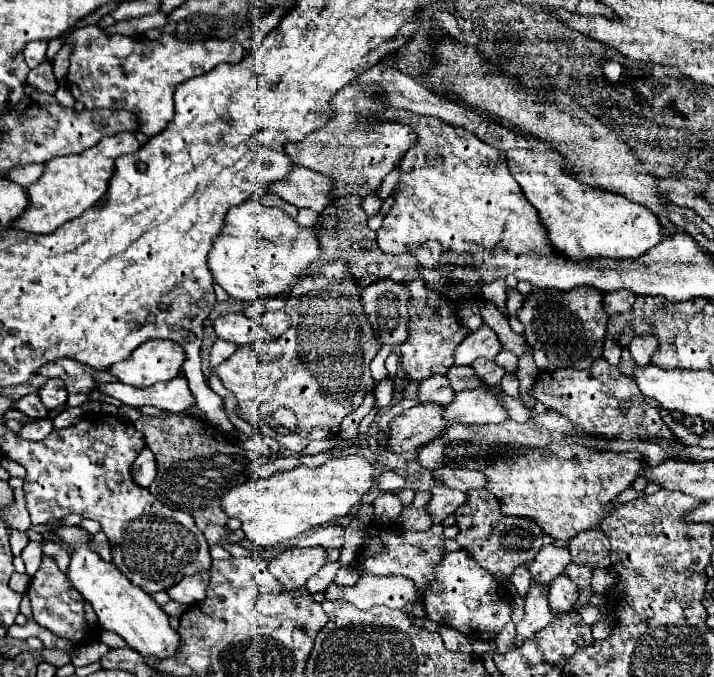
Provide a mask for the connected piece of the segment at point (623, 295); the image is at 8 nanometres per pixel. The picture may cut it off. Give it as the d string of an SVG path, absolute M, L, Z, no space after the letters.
M626 290L624 292L606 292L602 306L608 316L614 316L614 314L628 312L632 308L632 302L634 302L634 296Z

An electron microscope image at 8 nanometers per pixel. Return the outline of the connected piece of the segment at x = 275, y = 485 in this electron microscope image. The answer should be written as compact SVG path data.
M348 456L348 458L338 458L338 460L326 460L322 466L308 468L308 466L298 466L288 472L276 472L270 478L250 478L246 484L230 488L226 494L220 498L220 506L226 512L228 518L238 518L242 522L242 530L246 538L260 548L270 548L276 546L288 538L294 538L314 526L320 526L324 522L330 522L334 518L348 516L352 508L360 506L362 496L370 490L374 484L374 466L360 456Z

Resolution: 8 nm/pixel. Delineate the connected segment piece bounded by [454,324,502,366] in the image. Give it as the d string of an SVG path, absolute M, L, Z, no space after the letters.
M482 324L478 330L470 332L470 334L462 340L462 344L460 344L458 350L456 350L456 360L454 360L454 364L470 366L470 364L472 364L476 358L480 358L480 356L486 356L488 360L492 360L500 350L502 350L502 344L500 344L496 332L494 332L490 326Z

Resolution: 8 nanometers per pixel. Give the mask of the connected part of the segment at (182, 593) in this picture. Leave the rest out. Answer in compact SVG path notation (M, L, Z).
M196 574L194 578L184 578L182 582L178 582L176 586L172 586L170 590L166 590L166 594L180 604L194 604L200 602L200 598L204 598L206 594L206 574Z

